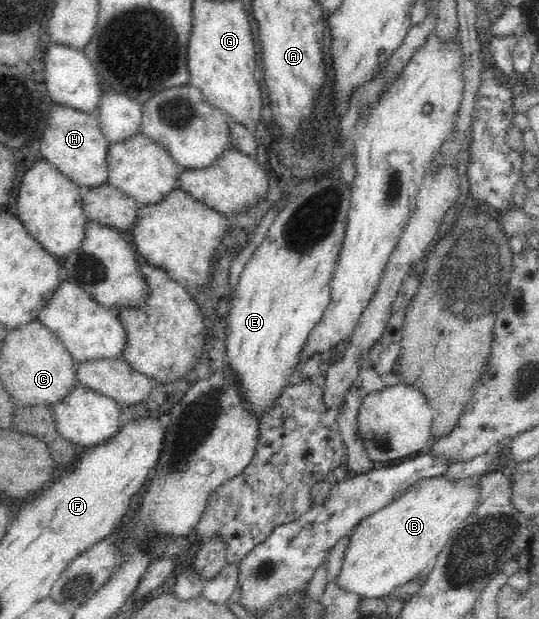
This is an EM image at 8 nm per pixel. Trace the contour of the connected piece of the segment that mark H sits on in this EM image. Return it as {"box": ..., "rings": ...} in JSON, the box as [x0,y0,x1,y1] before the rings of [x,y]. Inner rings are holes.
{"box":[40,105,110,188],"rings":[[[54,105],[54,111],[50,113],[40,143],[42,143],[40,153],[44,155],[44,159],[77,186],[95,188],[107,183],[109,176],[107,157],[110,143],[102,133],[98,114],[91,115],[74,108]]]}

